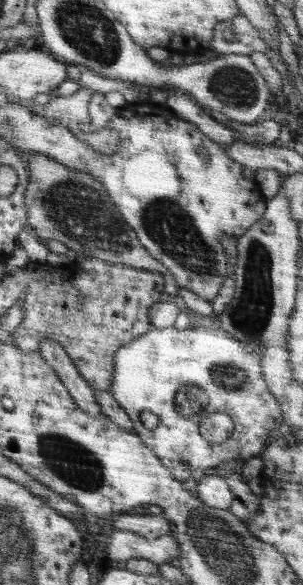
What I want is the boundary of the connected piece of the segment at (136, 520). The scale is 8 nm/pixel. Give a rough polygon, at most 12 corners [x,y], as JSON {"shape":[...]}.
{"shape":[[133,512],[109,519],[115,530],[150,539],[169,534],[163,515]]}

